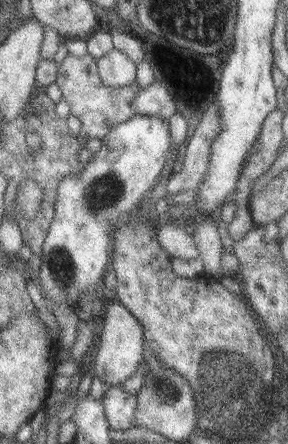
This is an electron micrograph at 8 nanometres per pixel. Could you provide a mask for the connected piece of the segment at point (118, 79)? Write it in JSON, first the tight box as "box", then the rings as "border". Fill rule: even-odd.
{"box":[98,49,136,87],"border":[[[111,49],[98,59],[101,80],[108,87],[122,87],[136,77],[136,64],[121,51]]]}

